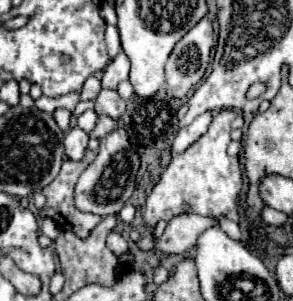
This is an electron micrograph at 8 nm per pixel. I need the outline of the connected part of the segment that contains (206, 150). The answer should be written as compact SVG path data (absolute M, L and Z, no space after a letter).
M220 110L204 136L200 136L182 154L174 156L170 166L162 172L158 184L146 198L144 224L154 228L160 220L170 222L174 216L194 212L202 216L226 216L230 220L240 220L238 198L242 190L242 172L238 158L230 158L226 148L230 144L230 124L236 118L234 110Z

